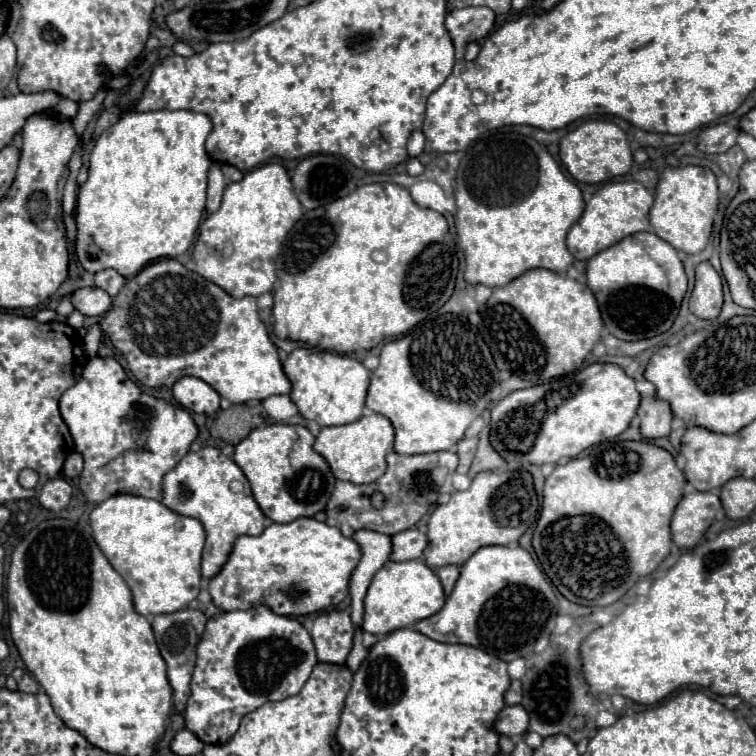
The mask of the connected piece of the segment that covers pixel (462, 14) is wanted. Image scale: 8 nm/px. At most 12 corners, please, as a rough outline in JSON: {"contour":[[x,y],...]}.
{"contour":[[486,6],[452,10],[444,26],[464,58],[466,44],[490,34],[496,14]]}

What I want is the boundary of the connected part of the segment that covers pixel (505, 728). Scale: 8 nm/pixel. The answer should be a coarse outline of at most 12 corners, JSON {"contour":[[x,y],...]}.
{"contour":[[504,706],[494,722],[502,736],[528,730],[528,714],[518,706]]}

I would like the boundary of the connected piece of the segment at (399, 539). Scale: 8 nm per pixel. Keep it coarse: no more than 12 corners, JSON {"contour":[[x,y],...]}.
{"contour":[[408,528],[392,536],[392,560],[422,560],[426,534]]}

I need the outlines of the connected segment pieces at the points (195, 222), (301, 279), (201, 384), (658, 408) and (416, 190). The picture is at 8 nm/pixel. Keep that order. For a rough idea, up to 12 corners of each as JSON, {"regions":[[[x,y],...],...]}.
{"regions":[[[130,112],[76,202],[86,272],[190,248],[212,122]],[[390,182],[304,212],[278,338],[348,354],[454,292],[440,212]],[[194,376],[172,386],[180,406],[196,414],[214,414],[220,396]],[[642,398],[638,416],[644,438],[670,434],[666,400]],[[434,182],[410,188],[420,206],[446,212],[444,190]]]}

